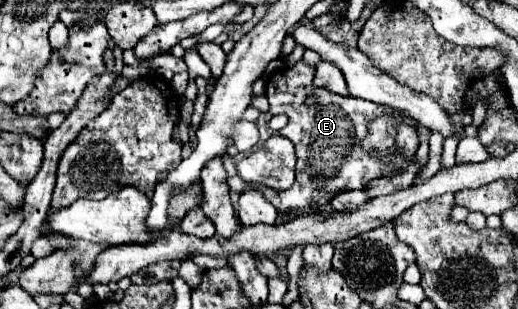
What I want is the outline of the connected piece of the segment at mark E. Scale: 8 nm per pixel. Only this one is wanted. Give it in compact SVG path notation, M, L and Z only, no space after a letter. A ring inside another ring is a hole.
M303 60L297 62L293 68L285 68L273 74L267 80L265 94L269 98L269 112L261 114L257 120L259 128L259 142L265 142L273 130L269 128L269 120L277 114L285 114L289 124L279 132L281 136L289 138L295 144L297 152L297 178L289 190L267 190L269 202L277 210L311 210L309 214L331 214L329 202L333 196L363 188L367 180L375 180L379 176L389 176L391 164L381 164L381 152L363 152L361 138L367 134L367 122L375 116L391 114L391 108L373 104L369 100L359 100L353 96L339 96L325 88L313 86L315 70L309 68ZM309 96L317 96L317 104L313 108L305 106ZM263 118L263 120L261 120ZM379 156L379 160L377 160Z

